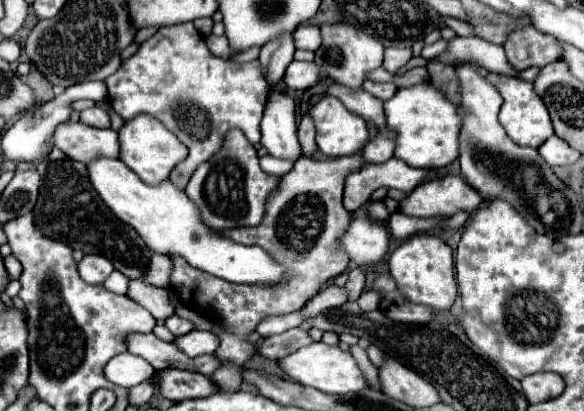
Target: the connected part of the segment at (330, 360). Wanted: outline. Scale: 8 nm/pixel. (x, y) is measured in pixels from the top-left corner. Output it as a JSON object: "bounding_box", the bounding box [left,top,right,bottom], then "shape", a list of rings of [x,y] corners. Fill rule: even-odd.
{"bounding_box":[280,342,368,394],"shape":[[[312,342],[310,346],[296,350],[294,354],[282,358],[280,366],[288,376],[292,376],[302,386],[310,386],[326,394],[350,394],[368,388],[368,380],[360,372],[354,356],[350,352],[340,350],[338,346],[328,346],[324,342]]]}

